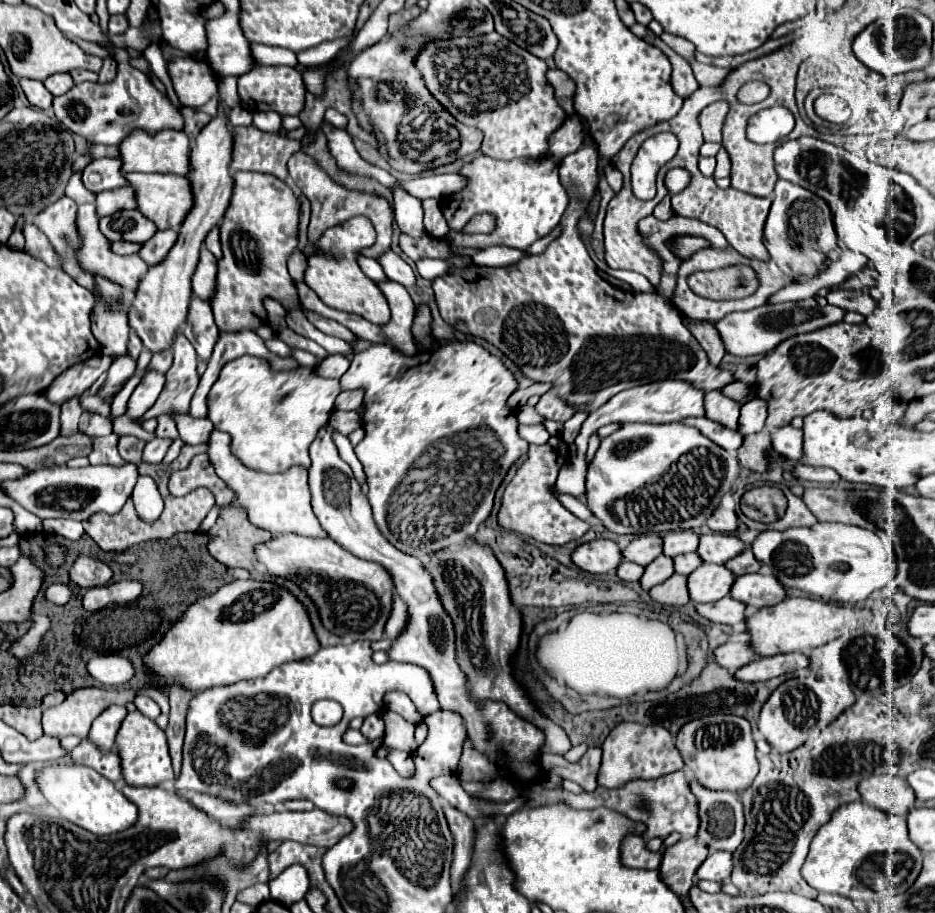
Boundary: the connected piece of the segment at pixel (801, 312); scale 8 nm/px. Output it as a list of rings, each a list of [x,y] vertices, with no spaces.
[[[807,298],[807,300],[797,300],[797,302],[767,304],[763,308],[755,308],[747,312],[731,312],[723,320],[719,320],[715,328],[725,344],[727,354],[735,358],[747,358],[747,356],[757,356],[757,354],[761,356],[769,354],[771,350],[775,350],[781,342],[785,342],[791,336],[813,332],[823,326],[841,322],[843,314],[845,312],[837,306],[827,304],[825,308],[819,308],[819,304],[815,304],[815,298]]]

